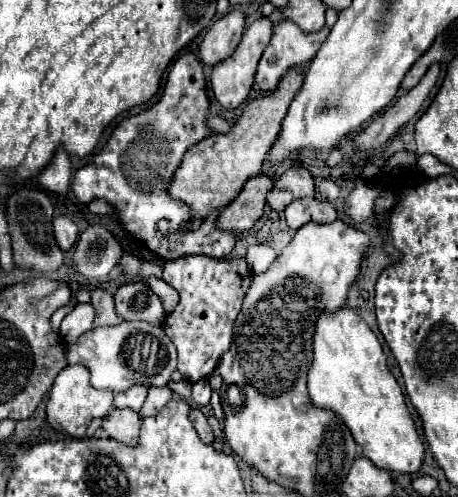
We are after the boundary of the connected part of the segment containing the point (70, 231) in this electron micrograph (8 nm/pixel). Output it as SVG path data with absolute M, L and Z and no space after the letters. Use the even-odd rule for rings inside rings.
M59 215L53 219L53 233L55 233L55 239L57 239L57 245L63 249L63 251L69 251L75 241L77 241L77 225L73 223L71 217L67 215Z

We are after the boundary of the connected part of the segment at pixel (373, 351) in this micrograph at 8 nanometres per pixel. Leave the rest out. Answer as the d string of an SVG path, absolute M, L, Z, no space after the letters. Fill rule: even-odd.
M345 305L337 311L323 311L319 315L313 337L313 365L307 375L309 375L307 389L311 403L321 409L333 409L333 413L337 413L343 419L343 423L349 427L355 443L365 447L363 453L367 459L371 459L379 469L417 473L417 469L423 463L423 453L425 453L423 443L415 431L415 423L405 405L403 391L397 385L395 377L389 373L381 343L357 309Z

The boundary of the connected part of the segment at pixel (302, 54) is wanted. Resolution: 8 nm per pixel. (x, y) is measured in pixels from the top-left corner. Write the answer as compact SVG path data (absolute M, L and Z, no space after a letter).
M289 19L287 21L281 21L281 23L275 23L273 25L273 37L271 37L267 49L263 51L261 61L259 61L259 67L257 67L257 73L255 73L255 85L263 93L271 93L277 87L279 77L283 77L287 73L287 69L297 67L297 65L303 65L303 63L307 63L307 61L311 61L315 57L315 53L319 51L319 47L327 39L327 35L329 35L329 27L327 25L321 31L317 31L317 33L303 33Z

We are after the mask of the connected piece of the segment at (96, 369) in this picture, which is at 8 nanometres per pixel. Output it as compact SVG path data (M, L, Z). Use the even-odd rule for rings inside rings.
M119 323L113 327L97 327L83 333L75 343L65 345L67 363L81 363L91 371L91 385L97 389L125 391L135 381L147 387L163 387L177 369L177 349L165 335L161 325L149 323Z

